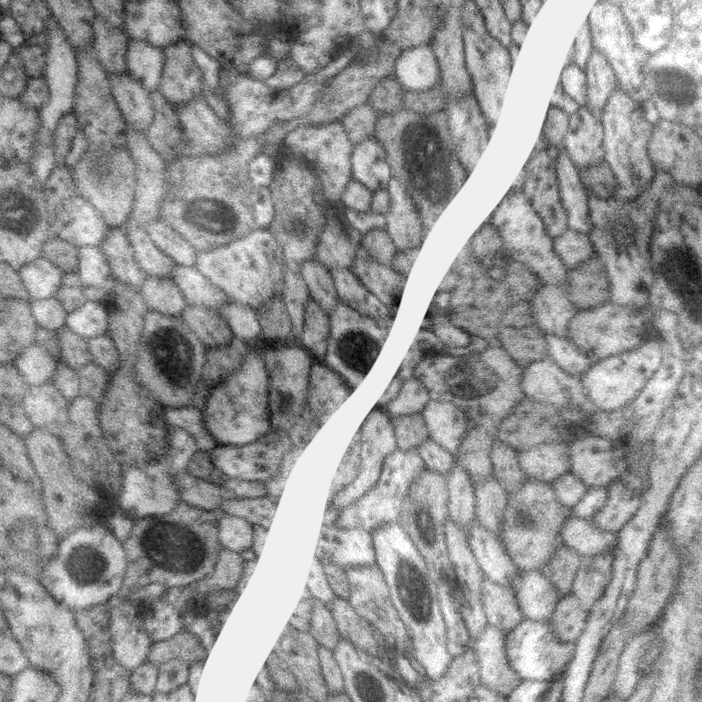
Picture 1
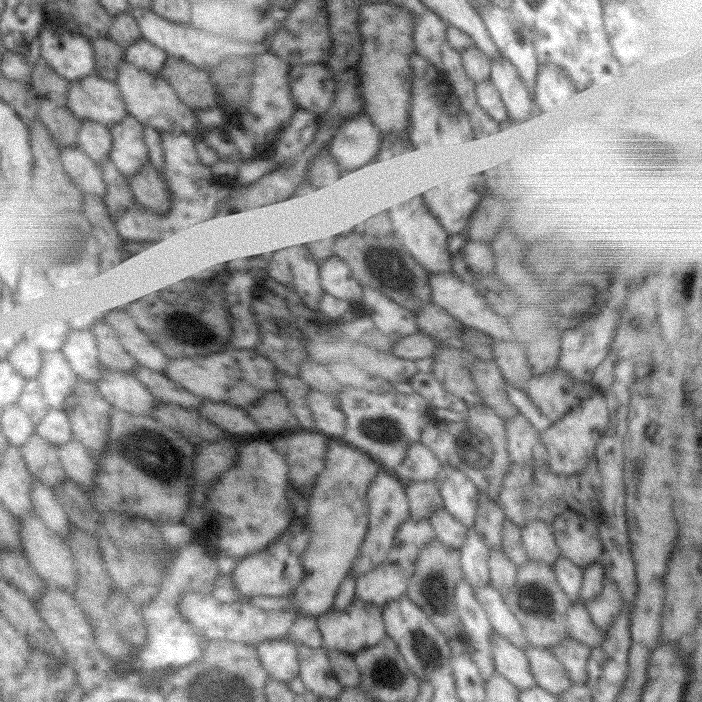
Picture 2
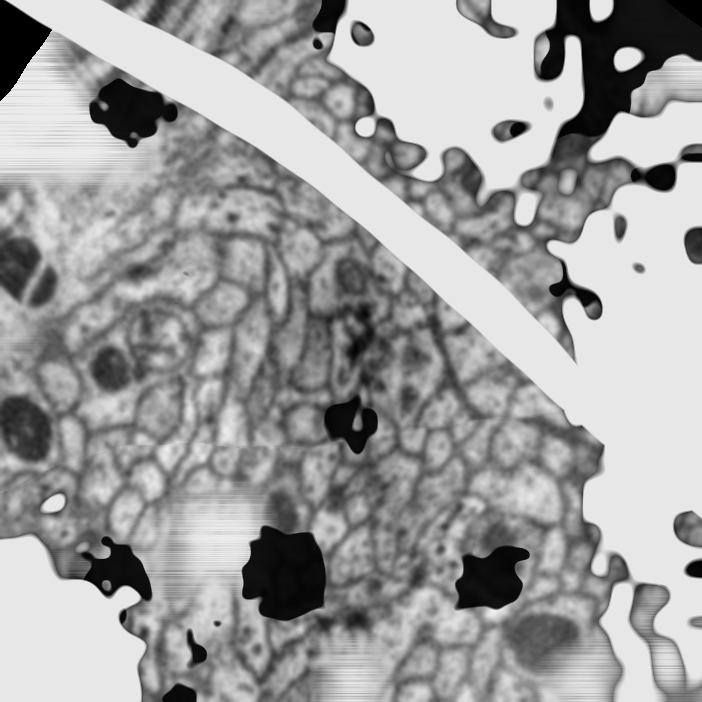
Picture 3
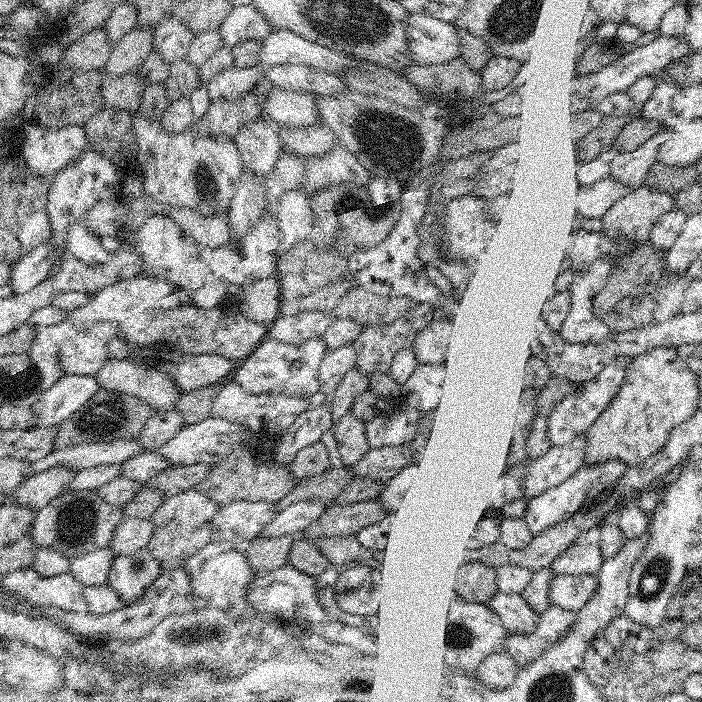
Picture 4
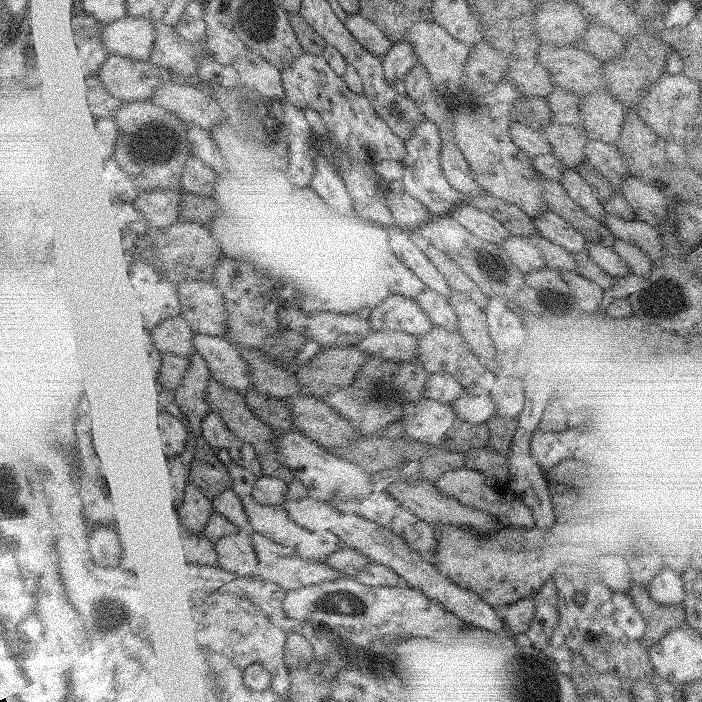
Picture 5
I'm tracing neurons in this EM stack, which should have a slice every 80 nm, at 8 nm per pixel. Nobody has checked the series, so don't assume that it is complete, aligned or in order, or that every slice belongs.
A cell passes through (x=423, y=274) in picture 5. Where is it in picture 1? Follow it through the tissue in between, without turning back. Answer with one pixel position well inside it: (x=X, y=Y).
(x=316, y=333)

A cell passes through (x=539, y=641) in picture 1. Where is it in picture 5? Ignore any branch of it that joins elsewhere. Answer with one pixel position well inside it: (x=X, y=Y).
(x=129, y=36)

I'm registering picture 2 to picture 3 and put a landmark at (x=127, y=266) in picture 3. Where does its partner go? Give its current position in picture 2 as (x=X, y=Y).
(x=625, y=341)

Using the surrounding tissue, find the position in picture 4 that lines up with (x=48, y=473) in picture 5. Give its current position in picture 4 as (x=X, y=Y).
(x=360, y=669)

